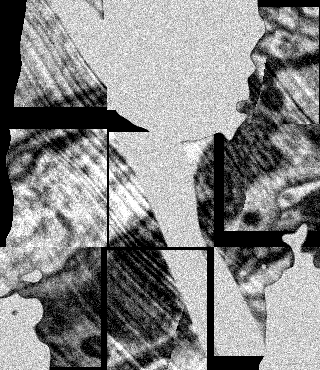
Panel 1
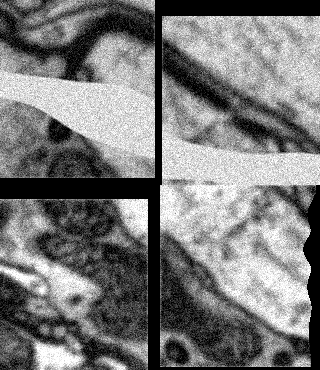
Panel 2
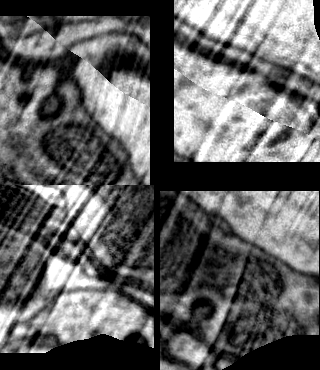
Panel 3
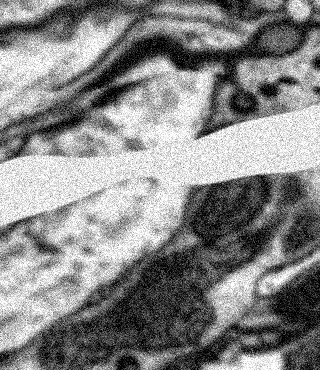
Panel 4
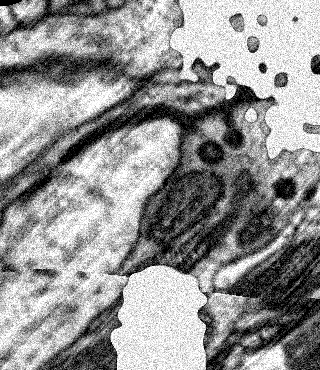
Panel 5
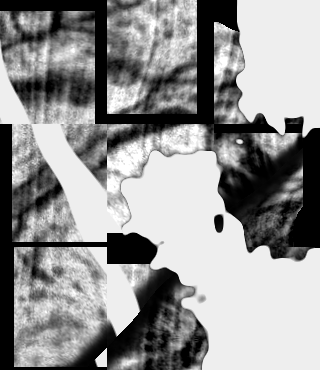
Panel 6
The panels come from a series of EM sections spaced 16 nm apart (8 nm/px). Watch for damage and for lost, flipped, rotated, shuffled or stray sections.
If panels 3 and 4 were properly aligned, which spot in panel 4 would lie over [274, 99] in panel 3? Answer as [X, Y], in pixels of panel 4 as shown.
[77, 134]

